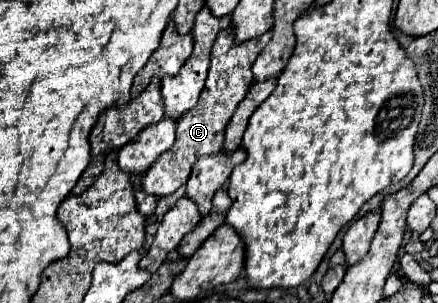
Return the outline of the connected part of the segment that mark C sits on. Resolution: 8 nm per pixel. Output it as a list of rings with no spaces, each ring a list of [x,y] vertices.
[[[228,26],[226,30],[220,32],[212,46],[212,56],[210,56],[210,70],[206,78],[204,92],[200,94],[198,104],[184,112],[178,118],[178,128],[176,128],[176,142],[172,148],[168,148],[164,154],[158,156],[158,160],[148,168],[144,176],[144,192],[154,194],[154,196],[168,196],[174,194],[182,184],[186,184],[192,164],[208,154],[216,154],[222,150],[224,144],[224,130],[236,110],[236,106],[244,100],[248,86],[254,82],[252,78],[252,64],[262,52],[262,48],[270,40],[270,32],[266,32],[260,38],[252,38],[246,42],[236,44],[234,42],[234,28]]]

